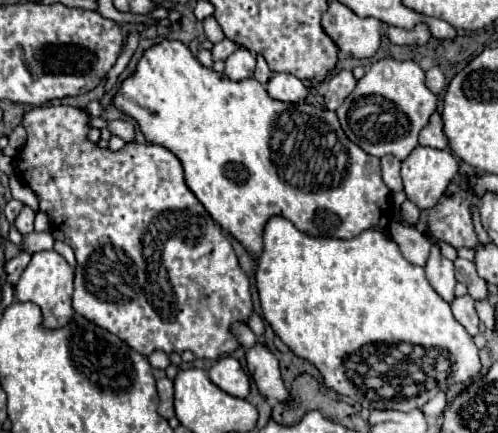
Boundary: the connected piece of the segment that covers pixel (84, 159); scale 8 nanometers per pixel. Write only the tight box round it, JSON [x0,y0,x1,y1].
[16,106,252,358]

